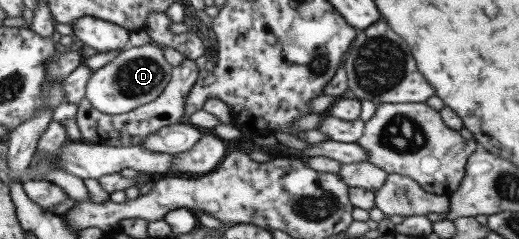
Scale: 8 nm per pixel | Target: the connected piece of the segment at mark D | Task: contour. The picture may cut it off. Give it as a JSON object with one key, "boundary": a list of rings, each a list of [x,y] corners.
{"boundary":[[[153,42],[145,47],[130,45],[117,57],[94,71],[85,88],[87,101],[101,113],[119,115],[141,107],[167,87],[172,75],[172,65],[165,59],[163,48]]]}

